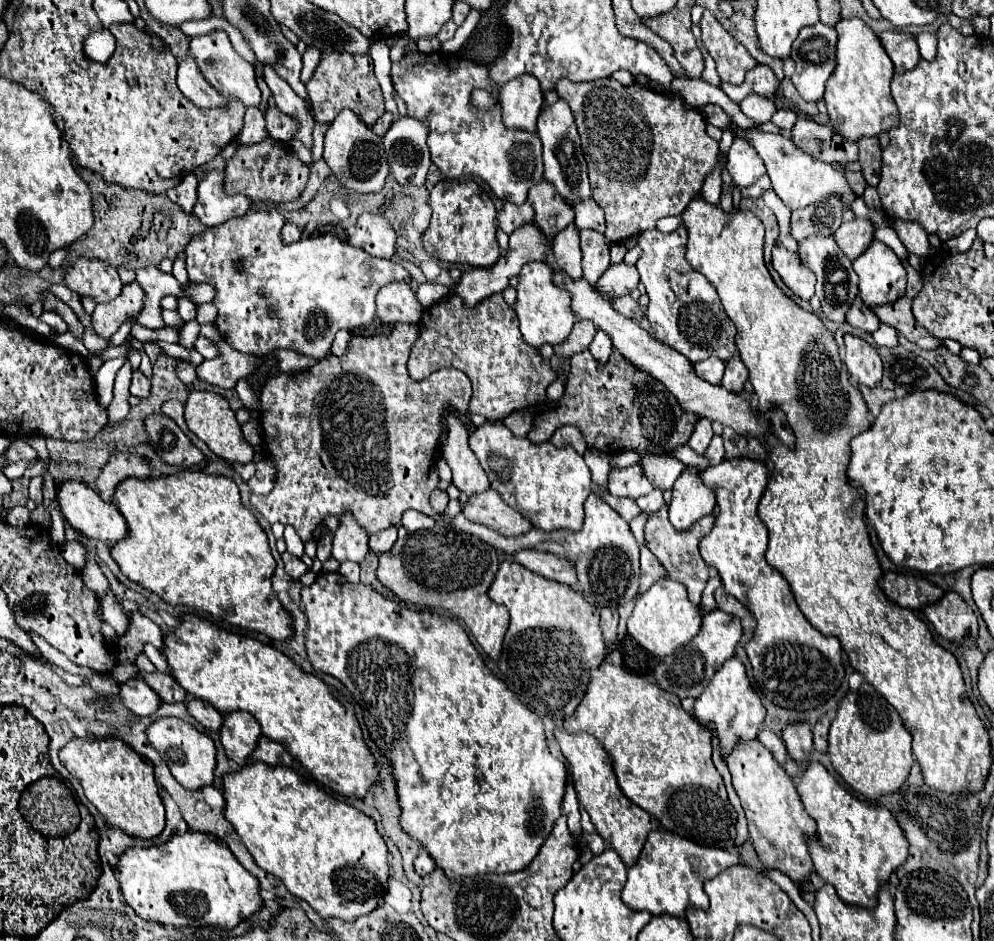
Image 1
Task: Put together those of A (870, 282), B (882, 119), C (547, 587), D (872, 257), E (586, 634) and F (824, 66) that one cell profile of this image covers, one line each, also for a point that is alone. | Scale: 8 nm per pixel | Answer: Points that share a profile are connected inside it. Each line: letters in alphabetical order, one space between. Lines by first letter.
A D
B
C E
F

